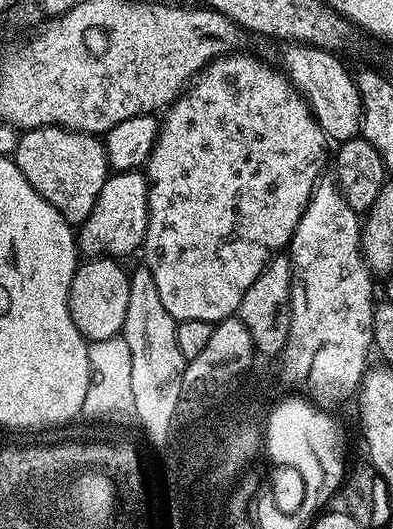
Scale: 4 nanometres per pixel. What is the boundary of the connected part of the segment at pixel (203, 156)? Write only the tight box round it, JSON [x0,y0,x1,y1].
[142,53,330,325]

